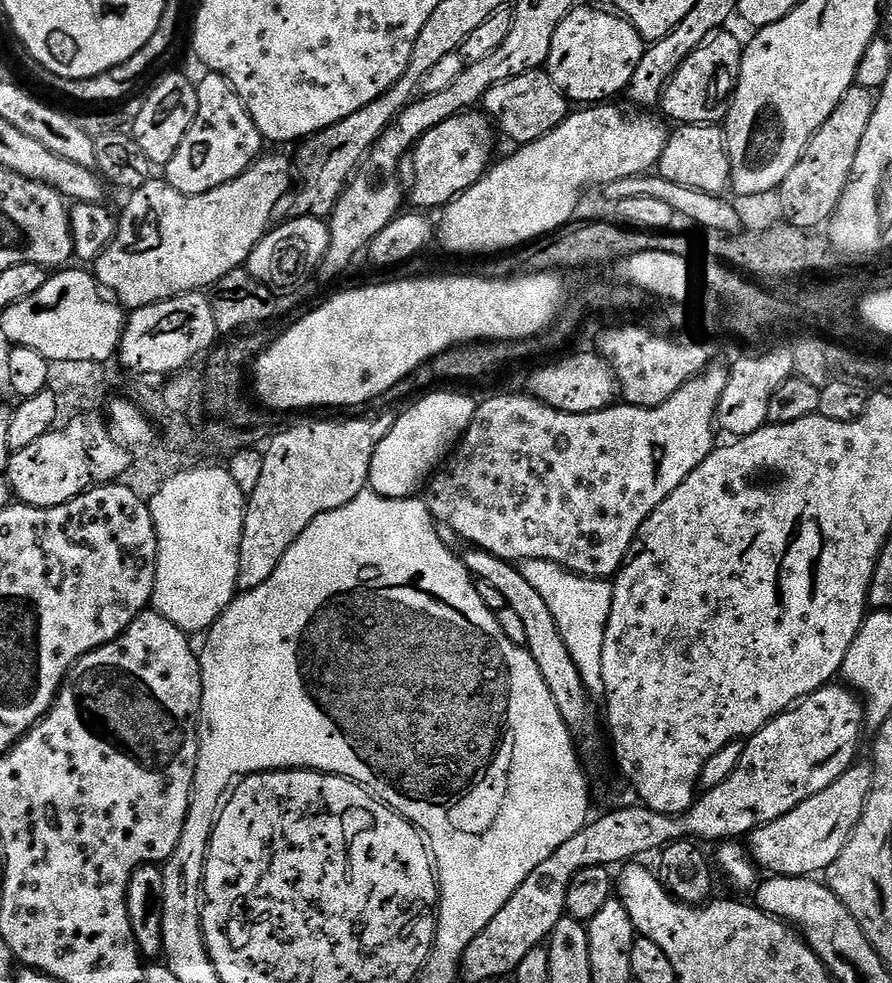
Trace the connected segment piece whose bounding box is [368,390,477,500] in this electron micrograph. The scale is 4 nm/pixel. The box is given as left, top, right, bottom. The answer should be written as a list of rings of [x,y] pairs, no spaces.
[[[432,390],[417,404],[409,403],[404,413],[396,416],[394,426],[378,450],[374,450],[374,462],[370,462],[368,483],[377,497],[386,500],[406,500],[417,495],[434,473],[448,459],[450,453],[464,437],[464,432],[476,413],[477,401],[460,392]]]

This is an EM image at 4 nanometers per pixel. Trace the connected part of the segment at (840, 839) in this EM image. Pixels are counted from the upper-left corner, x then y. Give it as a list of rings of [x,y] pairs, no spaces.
[[[857,762],[838,778],[822,794],[806,798],[790,814],[782,814],[774,822],[756,828],[746,837],[746,852],[757,869],[773,876],[815,877],[824,872],[849,847],[856,824],[862,818],[862,810],[872,793],[871,763]]]

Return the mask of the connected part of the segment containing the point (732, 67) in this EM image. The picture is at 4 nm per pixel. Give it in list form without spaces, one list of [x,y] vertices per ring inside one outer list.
[[[721,30],[708,37],[708,40],[686,62],[678,66],[676,73],[664,87],[662,101],[663,115],[669,121],[681,124],[719,125],[727,117],[732,104],[732,95],[736,93],[736,83],[740,77],[740,67],[744,57],[745,45],[729,30]]]

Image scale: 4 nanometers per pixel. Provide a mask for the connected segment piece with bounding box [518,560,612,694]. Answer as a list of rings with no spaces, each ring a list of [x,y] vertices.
[[[522,560],[518,567],[522,578],[542,594],[546,606],[550,606],[550,614],[554,614],[554,622],[558,622],[558,630],[562,634],[562,642],[566,642],[566,650],[570,650],[570,658],[582,674],[582,682],[589,693],[603,693],[602,682],[602,642],[606,638],[606,626],[610,618],[612,605],[612,584],[608,580],[591,580],[585,576],[574,574],[554,562],[545,560]]]

